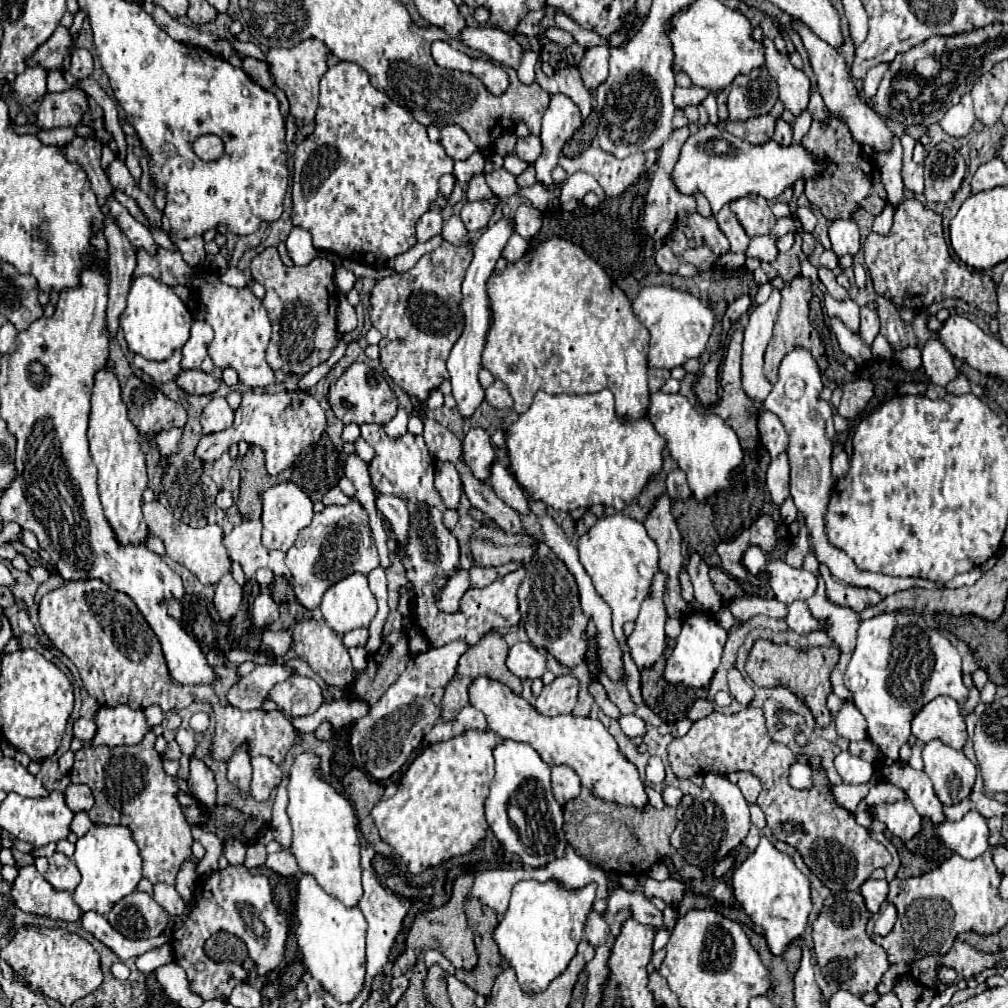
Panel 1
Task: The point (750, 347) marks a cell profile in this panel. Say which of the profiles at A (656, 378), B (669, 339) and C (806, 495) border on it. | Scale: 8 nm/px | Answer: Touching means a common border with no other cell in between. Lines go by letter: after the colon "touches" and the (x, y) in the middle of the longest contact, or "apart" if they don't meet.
A: apart
B: apart
C: touches (768, 393)

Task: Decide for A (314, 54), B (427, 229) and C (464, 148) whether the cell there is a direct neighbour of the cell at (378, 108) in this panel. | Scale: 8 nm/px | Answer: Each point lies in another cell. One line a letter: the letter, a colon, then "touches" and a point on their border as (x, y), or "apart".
A: touches (319, 94)
B: touches (416, 223)
C: touches (446, 151)

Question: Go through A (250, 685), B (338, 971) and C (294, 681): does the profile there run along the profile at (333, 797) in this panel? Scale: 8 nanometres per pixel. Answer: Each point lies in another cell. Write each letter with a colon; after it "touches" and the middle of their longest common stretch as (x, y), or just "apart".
A: apart
B: touches (326, 891)
C: apart

